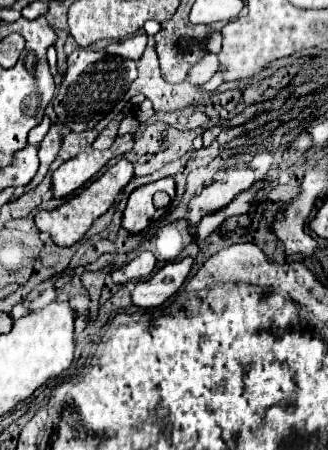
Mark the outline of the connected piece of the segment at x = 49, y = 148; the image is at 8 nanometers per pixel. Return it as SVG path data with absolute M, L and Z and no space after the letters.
M55 121L55 123L51 125L49 133L45 135L45 139L39 143L39 159L41 159L41 167L39 167L39 171L37 171L35 179L31 181L31 185L27 185L27 187L25 187L25 191L35 189L35 185L39 185L39 183L43 181L43 177L47 175L49 165L55 161L55 157L57 157L57 153L59 153L59 149L61 149L61 135L59 135L59 127L61 127L61 125Z

